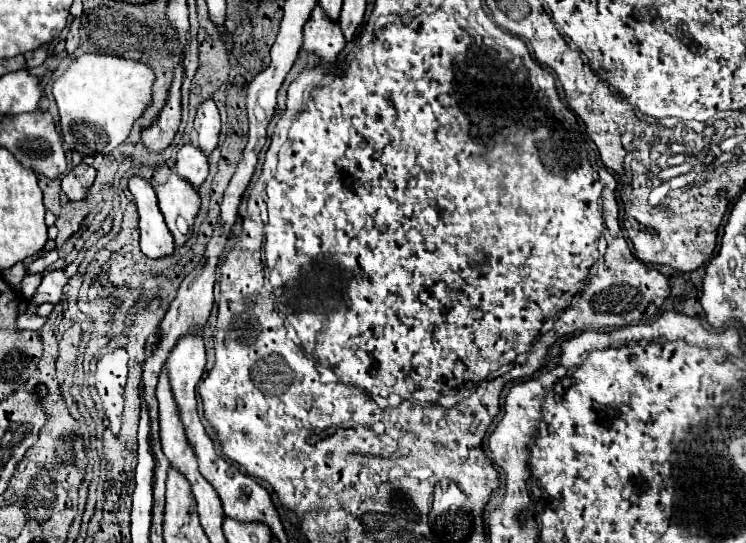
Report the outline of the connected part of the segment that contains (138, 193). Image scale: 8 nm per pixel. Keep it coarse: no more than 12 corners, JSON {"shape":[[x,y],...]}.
{"shape":[[130,179],[140,213],[140,249],[150,259],[174,253],[152,185]]}

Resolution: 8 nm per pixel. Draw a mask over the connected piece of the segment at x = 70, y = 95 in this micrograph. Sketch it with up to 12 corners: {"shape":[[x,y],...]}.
{"shape":[[102,53],[52,85],[64,143],[110,155],[152,105],[154,71]]}

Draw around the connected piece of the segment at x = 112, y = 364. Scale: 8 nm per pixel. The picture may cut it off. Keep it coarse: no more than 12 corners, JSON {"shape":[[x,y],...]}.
{"shape":[[114,349],[98,361],[96,389],[110,419],[122,427],[128,353]]}

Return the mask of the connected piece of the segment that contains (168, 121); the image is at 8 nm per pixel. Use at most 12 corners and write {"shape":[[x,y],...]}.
{"shape":[[178,65],[168,103],[158,121],[142,131],[140,143],[154,153],[172,145],[180,125]]}

